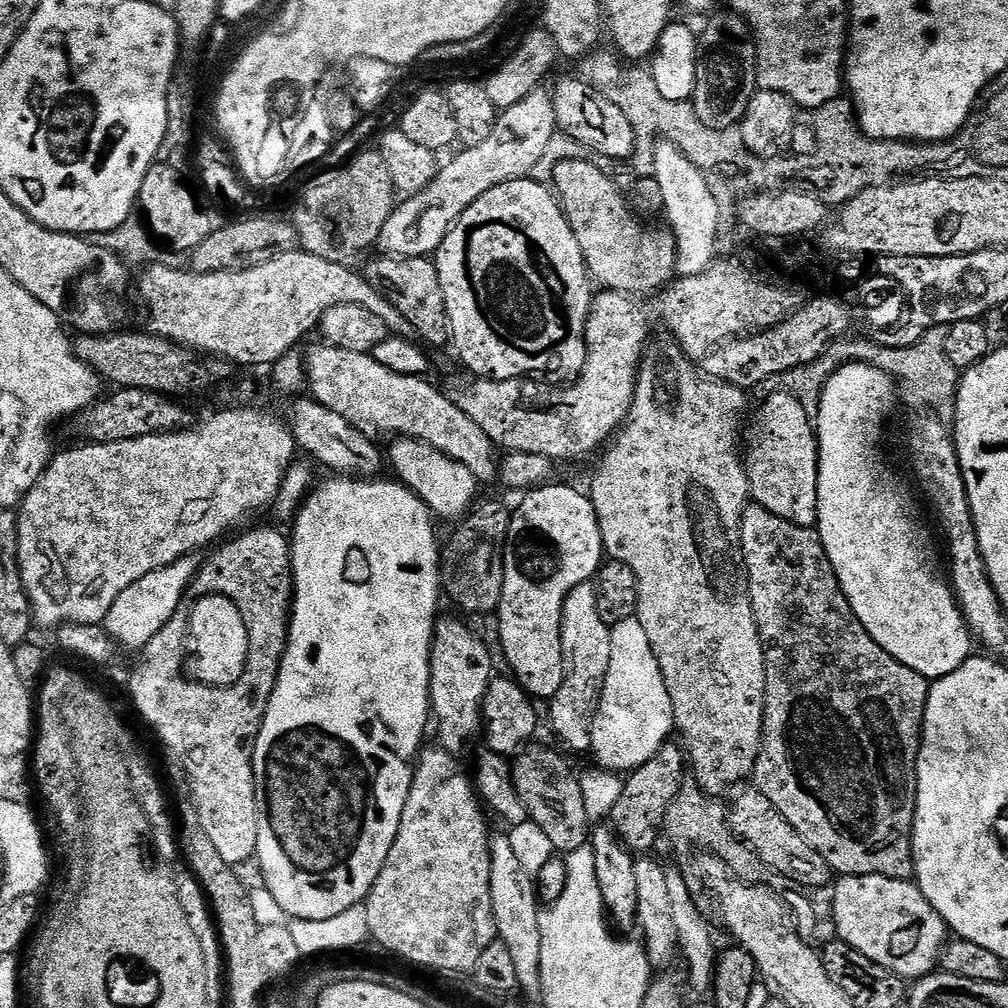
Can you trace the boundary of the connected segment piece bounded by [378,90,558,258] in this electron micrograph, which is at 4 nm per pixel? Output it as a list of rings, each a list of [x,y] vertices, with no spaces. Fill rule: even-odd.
[[[533,90],[528,96],[522,98],[517,105],[510,106],[501,111],[496,117],[496,124],[492,127],[492,133],[482,142],[465,147],[464,152],[460,152],[444,169],[442,167],[427,181],[425,190],[421,196],[412,196],[408,194],[403,197],[393,207],[390,218],[386,218],[386,226],[382,226],[380,238],[378,241],[379,251],[384,254],[395,254],[398,256],[422,256],[431,257],[442,243],[444,235],[460,214],[472,202],[474,202],[484,191],[490,190],[493,184],[504,183],[507,180],[527,177],[535,166],[536,160],[544,156],[544,151],[552,144],[552,139],[558,136],[556,127],[556,115],[554,114],[554,102],[552,101],[552,92],[540,92]]]

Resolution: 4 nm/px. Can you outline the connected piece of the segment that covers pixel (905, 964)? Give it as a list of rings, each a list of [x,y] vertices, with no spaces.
[[[840,876],[837,881],[836,889],[832,892],[832,920],[836,923],[835,935],[839,939],[847,942],[854,950],[866,954],[866,958],[870,958],[870,962],[882,966],[893,977],[905,976],[908,982],[928,975],[929,972],[937,967],[938,955],[945,942],[949,939],[950,932],[945,925],[944,919],[934,910],[934,906],[930,906],[930,902],[924,897],[922,890],[915,882],[912,880],[899,880],[898,878],[886,878],[885,876]]]

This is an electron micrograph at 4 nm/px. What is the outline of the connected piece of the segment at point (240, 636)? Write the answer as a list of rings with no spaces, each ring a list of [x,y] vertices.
[[[204,594],[192,608],[192,617],[186,620],[186,650],[182,648],[182,634],[178,640],[178,678],[184,684],[202,688],[232,688],[240,680],[240,672],[250,666],[253,638],[246,628],[246,622],[238,606],[229,596]]]

